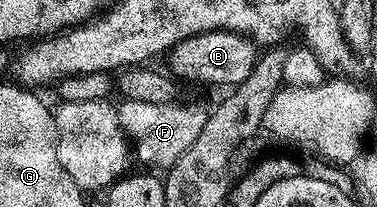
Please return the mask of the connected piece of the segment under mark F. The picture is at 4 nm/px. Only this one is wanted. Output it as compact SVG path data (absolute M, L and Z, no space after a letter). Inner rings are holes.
M124 100L116 109L116 117L120 123L120 131L129 141L136 143L136 156L144 164L149 164L149 169L167 170L172 167L174 162L178 162L178 158L186 150L190 150L190 146L194 146L194 138L198 138L198 134L202 134L202 126L206 115L205 109L191 108L188 104L176 104L177 102L169 102L167 104L155 104L154 102L138 102L137 100Z

